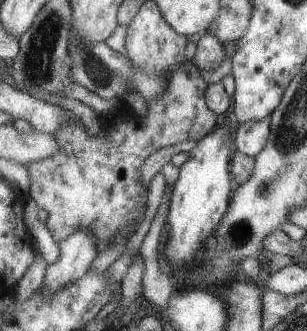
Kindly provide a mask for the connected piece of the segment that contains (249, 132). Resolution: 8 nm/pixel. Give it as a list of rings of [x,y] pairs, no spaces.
[[[271,115],[263,120],[239,123],[236,130],[235,148],[256,157],[267,146],[271,129]]]

